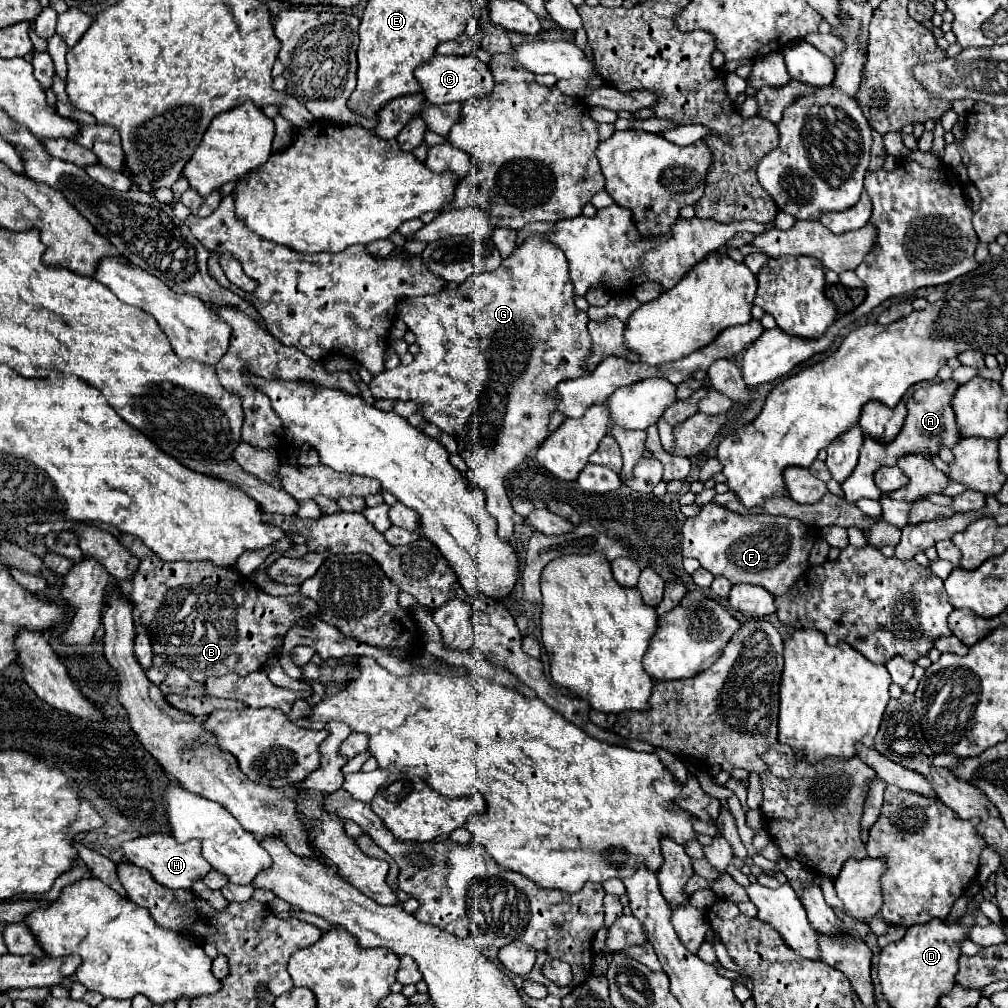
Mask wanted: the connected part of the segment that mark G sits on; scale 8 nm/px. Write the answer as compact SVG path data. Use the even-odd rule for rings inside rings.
M535 232L529 238L525 238L525 242L521 246L515 248L515 252L505 258L501 262L501 266L493 272L477 272L473 276L469 276L469 280L465 280L463 284L459 284L457 288L443 288L441 292L435 292L431 296L417 296L417 298L403 298L397 302L397 316L407 324L407 328L417 336L417 344L419 344L419 356L415 356L415 360L409 366L397 366L393 370L385 370L383 374L375 376L369 384L369 390L373 394L373 398L397 398L397 400L415 400L419 402L419 414L425 416L427 422L439 426L443 432L451 434L457 440L459 446L459 454L463 456L463 460L467 462L469 470L467 470L467 480L471 484L475 484L487 500L487 512L489 516L493 516L499 524L499 538L501 540L509 540L513 536L513 528L515 528L515 510L509 502L507 490L503 486L503 478L509 470L513 470L517 464L523 462L523 458L537 448L545 438L547 438L547 424L549 424L549 416L553 414L553 400L549 398L549 392L555 390L555 386L563 380L573 380L579 376L585 376L585 356L591 350L591 340L587 334L587 322L589 316L587 312L577 310L575 306L575 292L573 292L573 282L569 278L569 264L565 254L561 252L561 248L557 248L555 244L551 244L547 238L547 234Z

